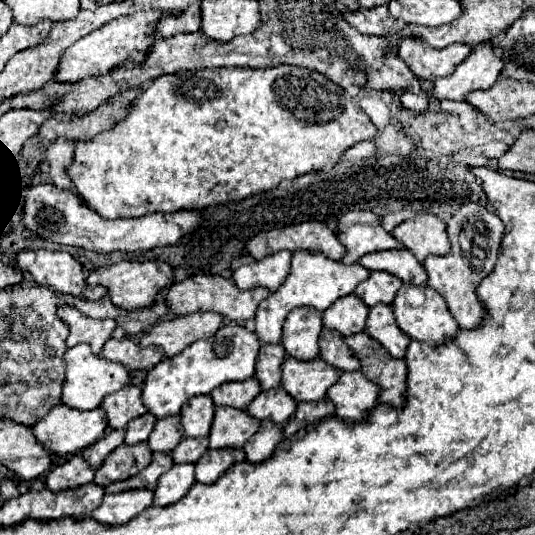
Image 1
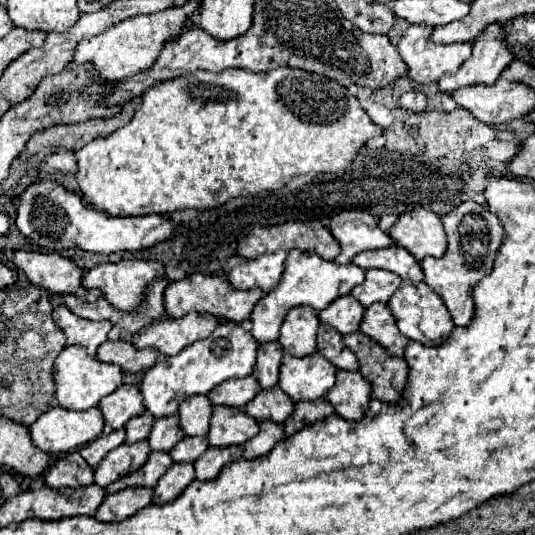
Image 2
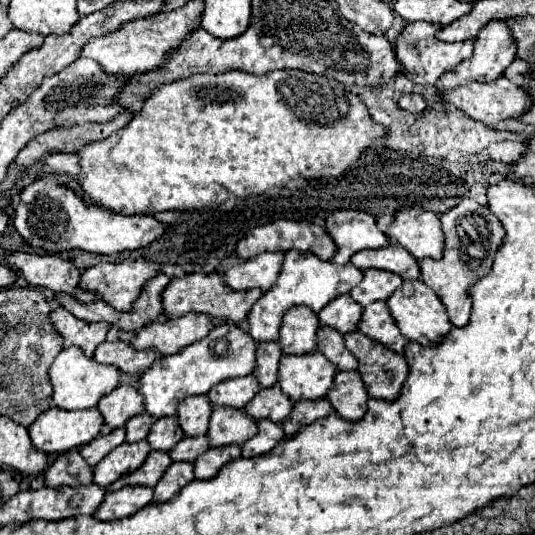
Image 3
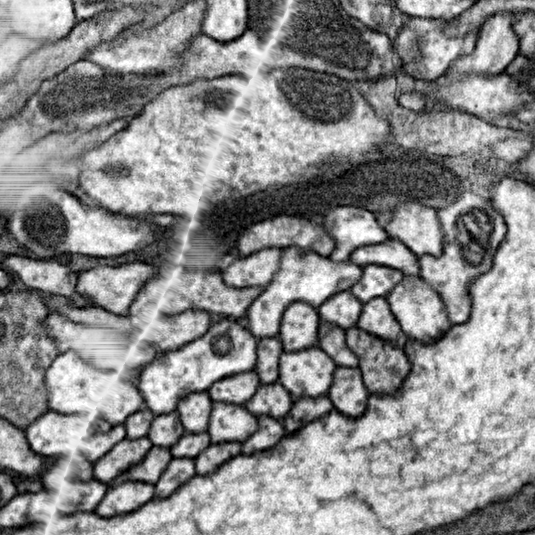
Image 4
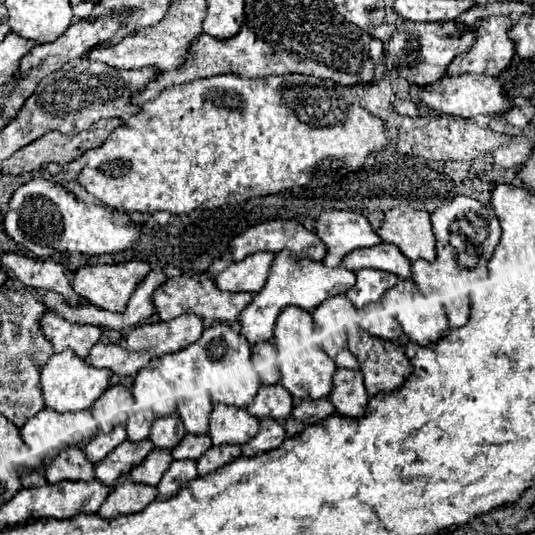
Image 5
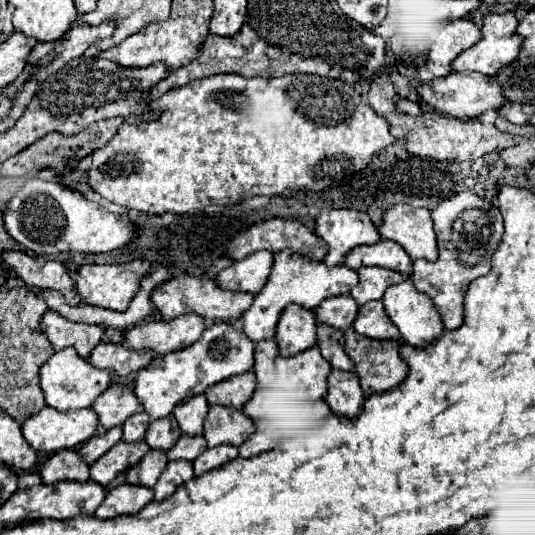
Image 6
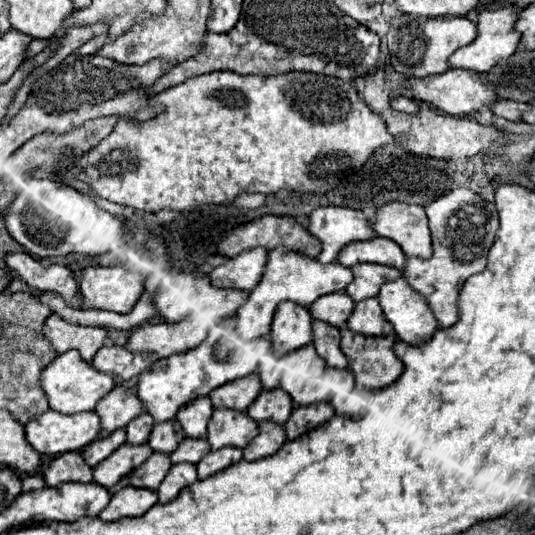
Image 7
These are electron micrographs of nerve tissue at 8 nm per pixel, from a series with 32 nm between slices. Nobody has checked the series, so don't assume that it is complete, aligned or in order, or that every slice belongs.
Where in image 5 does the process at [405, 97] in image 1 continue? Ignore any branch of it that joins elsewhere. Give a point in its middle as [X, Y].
[407, 107]

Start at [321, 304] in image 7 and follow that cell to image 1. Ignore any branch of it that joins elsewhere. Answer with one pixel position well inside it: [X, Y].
[349, 315]

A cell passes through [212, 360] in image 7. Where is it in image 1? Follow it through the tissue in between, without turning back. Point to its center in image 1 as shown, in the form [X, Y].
[231, 355]

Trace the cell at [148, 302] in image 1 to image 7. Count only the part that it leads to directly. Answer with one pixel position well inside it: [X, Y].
[116, 289]

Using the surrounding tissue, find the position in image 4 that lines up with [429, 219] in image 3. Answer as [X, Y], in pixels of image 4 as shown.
[430, 216]

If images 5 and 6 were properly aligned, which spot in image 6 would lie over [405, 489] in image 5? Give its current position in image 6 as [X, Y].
[401, 490]

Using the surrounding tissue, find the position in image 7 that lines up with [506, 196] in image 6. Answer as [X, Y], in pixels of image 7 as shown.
[502, 193]

